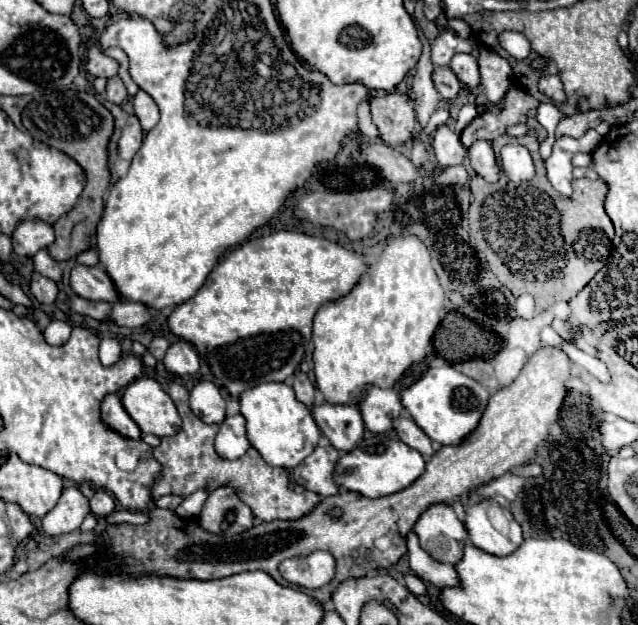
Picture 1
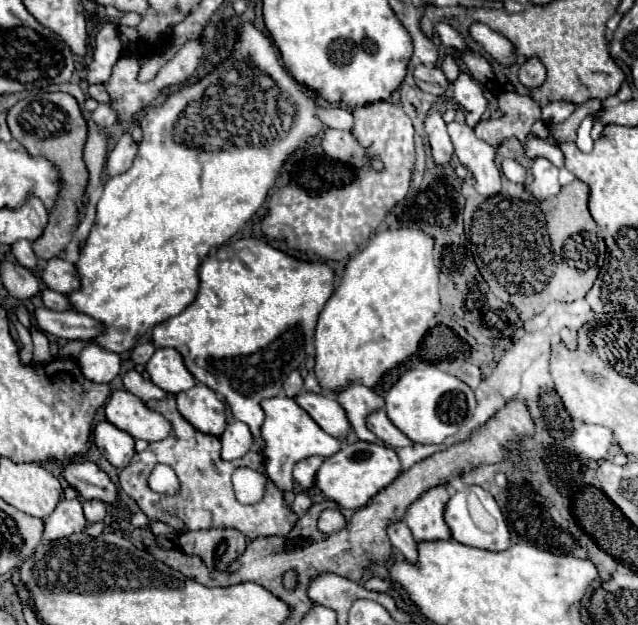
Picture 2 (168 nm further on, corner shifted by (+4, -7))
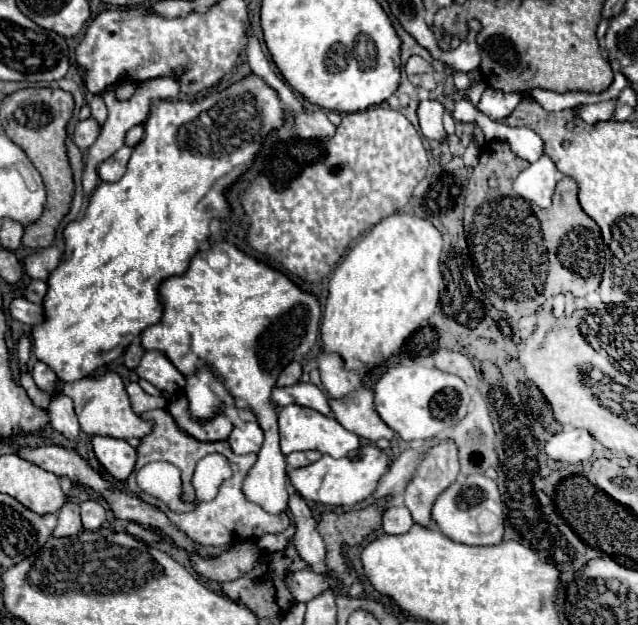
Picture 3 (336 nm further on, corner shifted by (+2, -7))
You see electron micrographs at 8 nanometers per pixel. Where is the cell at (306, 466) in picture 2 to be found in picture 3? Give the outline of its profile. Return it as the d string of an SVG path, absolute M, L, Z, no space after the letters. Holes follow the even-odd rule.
M297 451L297 453L291 453L285 457L287 459L287 465L291 469L299 469L299 467L307 467L315 461L321 459L321 453L319 451Z

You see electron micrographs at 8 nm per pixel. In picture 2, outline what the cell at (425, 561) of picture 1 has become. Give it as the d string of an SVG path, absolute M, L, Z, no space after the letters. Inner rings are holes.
M397 521L387 527L387 535L391 539L391 545L403 553L403 557L411 563L417 561L417 545L411 535L411 529L405 525L405 521Z

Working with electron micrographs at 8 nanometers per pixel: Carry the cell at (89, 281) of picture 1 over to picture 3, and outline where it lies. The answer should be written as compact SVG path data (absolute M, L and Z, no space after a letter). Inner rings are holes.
M47 247L41 253L35 253L25 259L25 273L31 279L47 281L51 271L55 271L59 267L61 257L63 257L63 253L57 247Z

